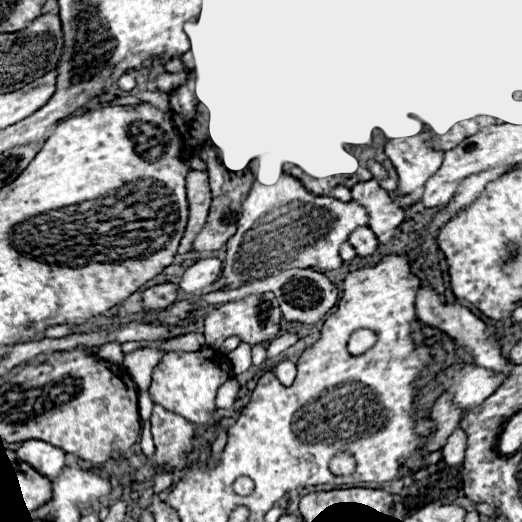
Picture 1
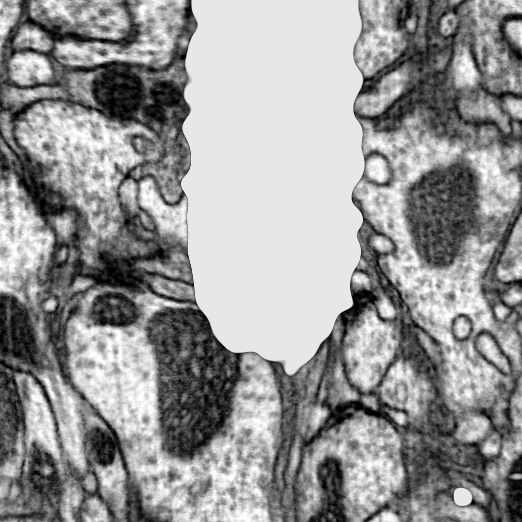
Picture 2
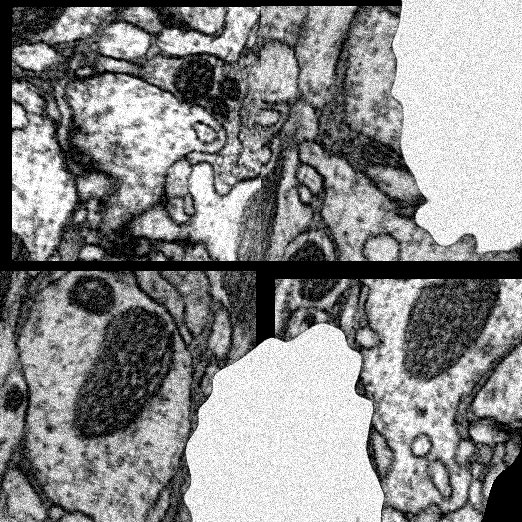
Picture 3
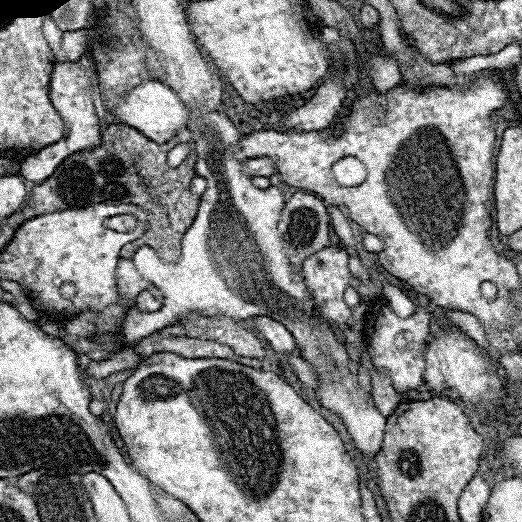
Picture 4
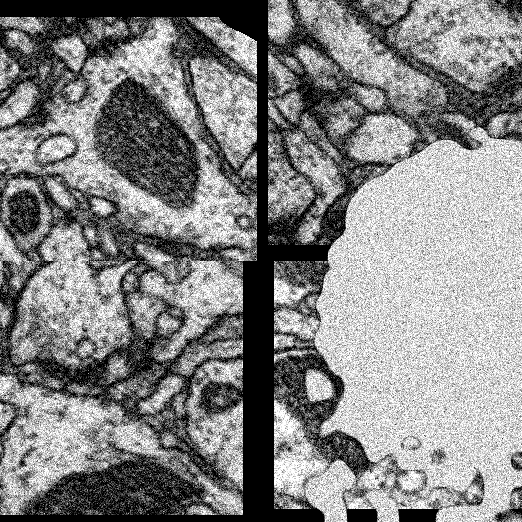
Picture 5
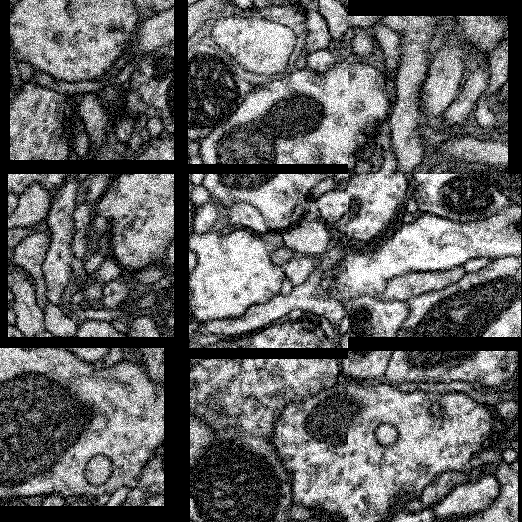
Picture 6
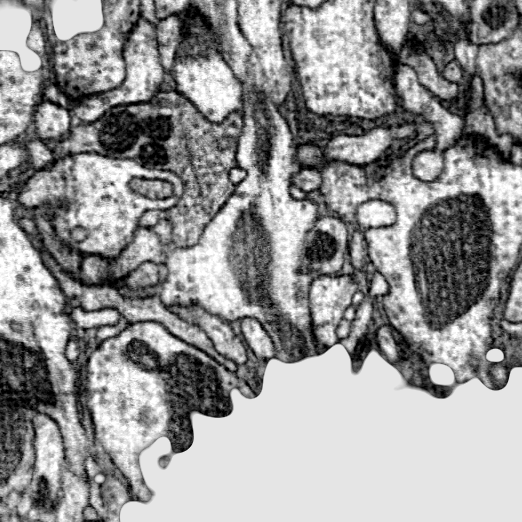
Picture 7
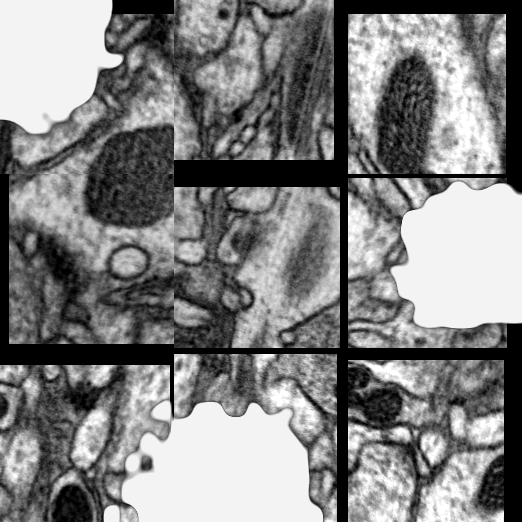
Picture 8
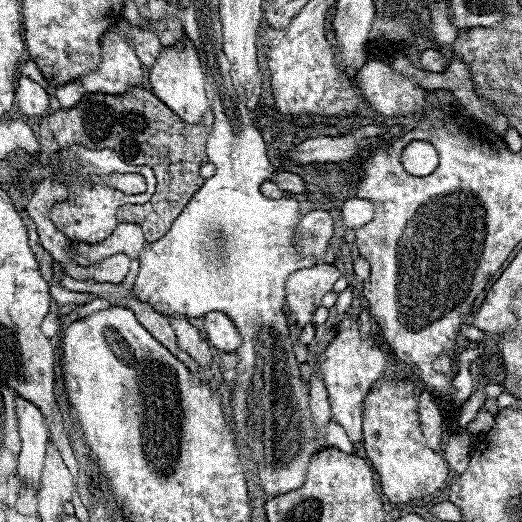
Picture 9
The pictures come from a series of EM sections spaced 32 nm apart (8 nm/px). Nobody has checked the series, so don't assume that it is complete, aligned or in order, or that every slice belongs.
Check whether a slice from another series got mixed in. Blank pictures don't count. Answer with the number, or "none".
6

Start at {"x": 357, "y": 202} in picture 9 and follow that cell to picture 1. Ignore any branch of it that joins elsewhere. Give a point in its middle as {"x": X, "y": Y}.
{"x": 361, "y": 341}

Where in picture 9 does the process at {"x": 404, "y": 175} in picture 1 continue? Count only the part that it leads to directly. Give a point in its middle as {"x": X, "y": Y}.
{"x": 178, "y": 82}

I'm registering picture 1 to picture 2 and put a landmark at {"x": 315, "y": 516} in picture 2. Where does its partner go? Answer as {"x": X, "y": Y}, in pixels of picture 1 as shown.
{"x": 24, "y": 385}

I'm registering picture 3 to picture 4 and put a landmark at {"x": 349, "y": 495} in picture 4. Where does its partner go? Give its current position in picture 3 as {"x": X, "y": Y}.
{"x": 150, "y": 489}

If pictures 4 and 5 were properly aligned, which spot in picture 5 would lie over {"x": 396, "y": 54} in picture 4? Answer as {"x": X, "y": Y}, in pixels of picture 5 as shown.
{"x": 79, "y": 31}

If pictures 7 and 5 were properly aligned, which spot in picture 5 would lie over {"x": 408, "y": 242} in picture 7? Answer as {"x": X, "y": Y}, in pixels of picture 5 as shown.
{"x": 98, "y": 155}

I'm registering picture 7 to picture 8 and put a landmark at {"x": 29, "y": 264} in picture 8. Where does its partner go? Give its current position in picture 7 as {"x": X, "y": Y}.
{"x": 512, "y": 134}

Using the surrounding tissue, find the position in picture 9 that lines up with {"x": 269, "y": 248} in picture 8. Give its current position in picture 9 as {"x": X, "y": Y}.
{"x": 267, "y": 243}

